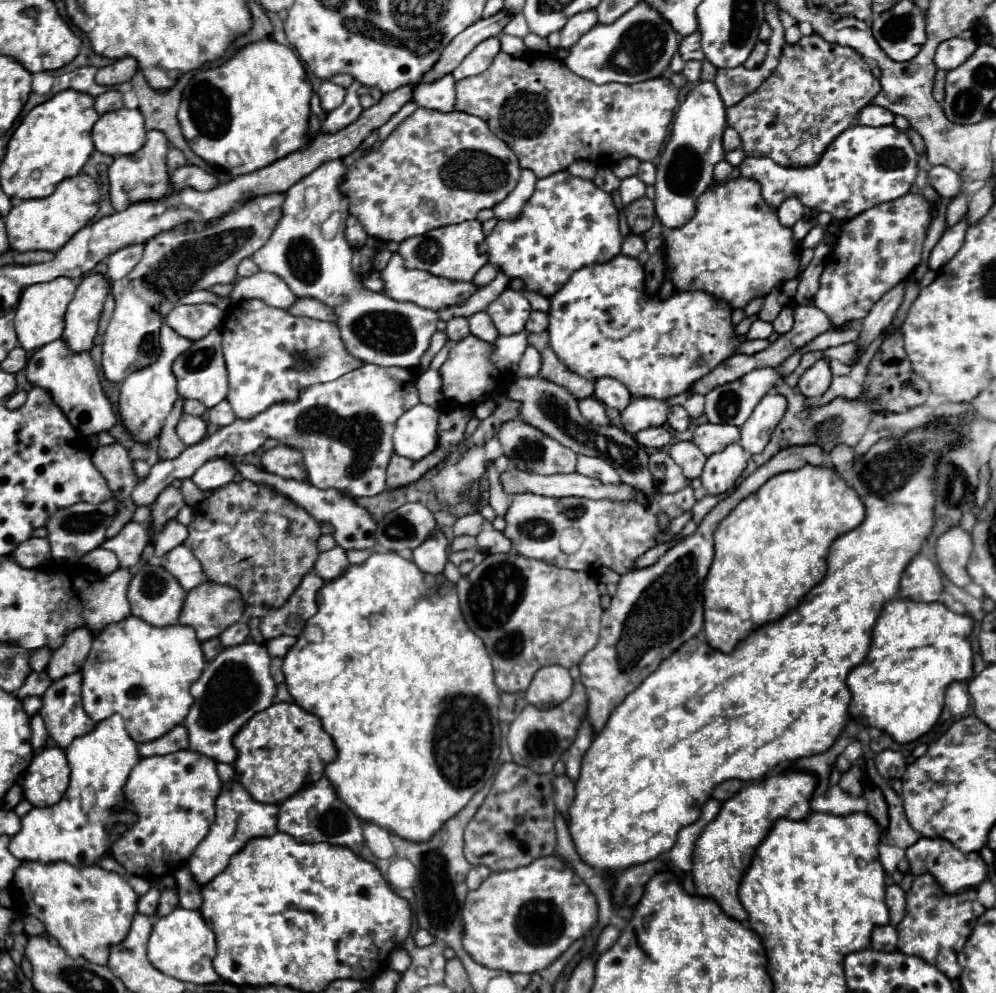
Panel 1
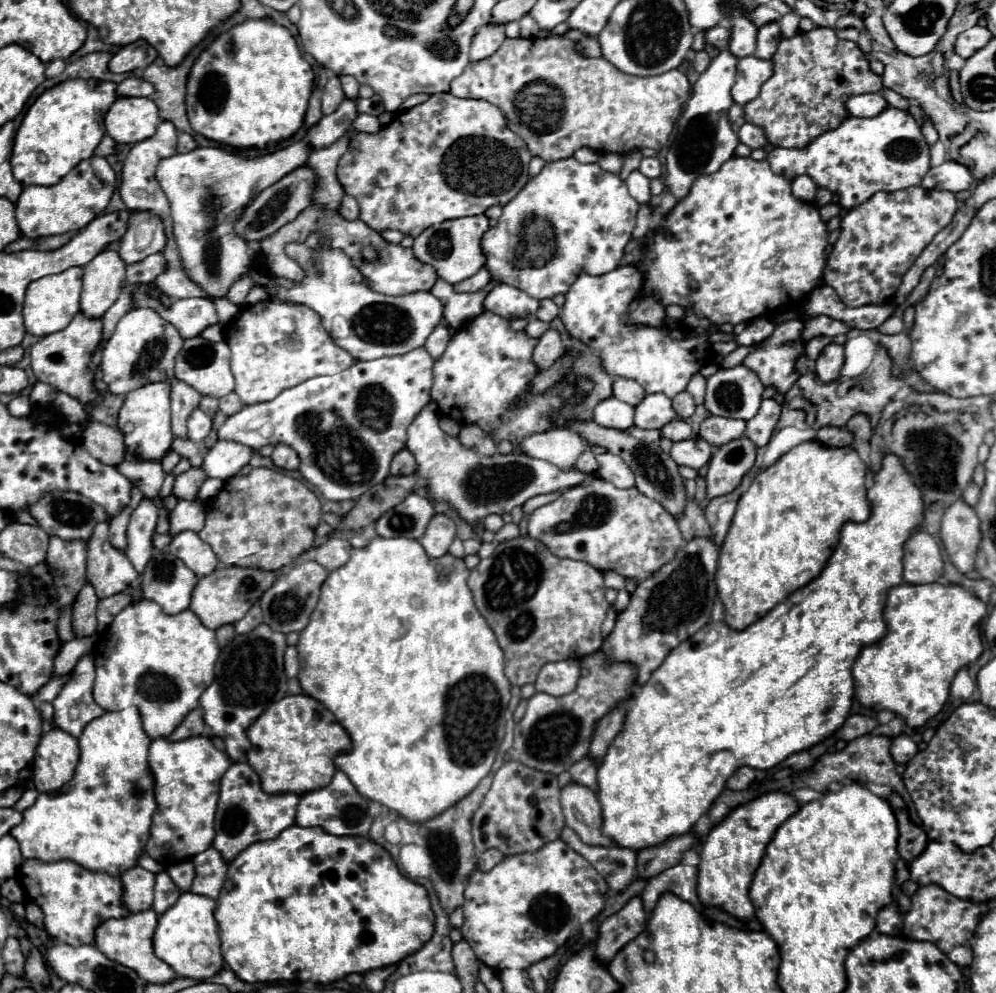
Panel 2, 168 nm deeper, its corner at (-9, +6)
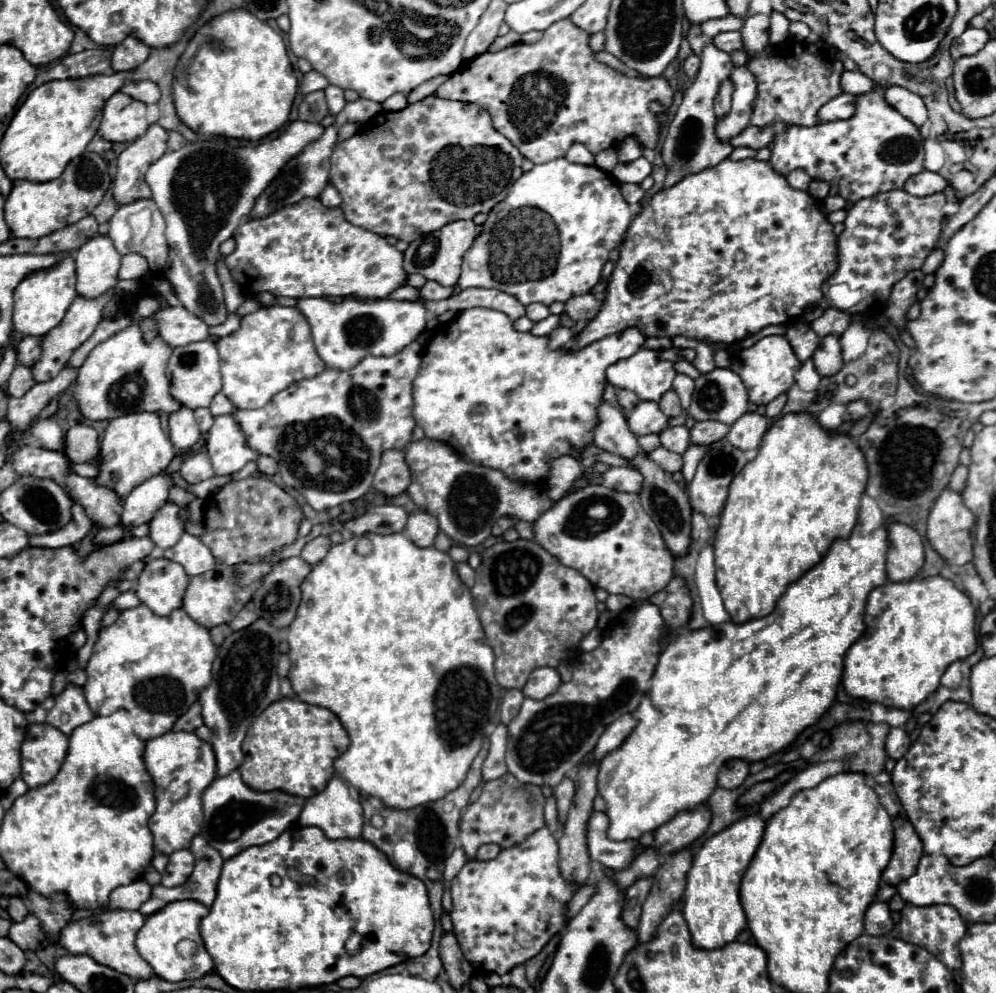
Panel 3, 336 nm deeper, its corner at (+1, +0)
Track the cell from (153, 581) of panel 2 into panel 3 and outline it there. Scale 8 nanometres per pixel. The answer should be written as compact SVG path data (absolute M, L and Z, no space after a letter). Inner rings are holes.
M153 559L147 561L139 575L137 597L155 615L169 615L181 607L187 583L189 575L185 575L185 569L179 563L169 559Z

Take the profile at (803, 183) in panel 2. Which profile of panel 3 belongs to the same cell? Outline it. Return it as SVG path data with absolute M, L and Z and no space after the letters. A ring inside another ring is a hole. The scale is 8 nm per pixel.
M797 169L797 171L791 171L791 173L787 175L787 181L789 181L789 185L791 185L793 189L807 189L809 183L811 183L811 177L809 177L805 171Z

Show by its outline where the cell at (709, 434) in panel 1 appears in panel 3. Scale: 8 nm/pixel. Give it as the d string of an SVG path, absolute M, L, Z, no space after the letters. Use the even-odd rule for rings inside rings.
M701 421L695 423L691 429L691 443L697 445L711 445L719 439L723 439L729 431L729 425L725 423L717 423L717 421Z

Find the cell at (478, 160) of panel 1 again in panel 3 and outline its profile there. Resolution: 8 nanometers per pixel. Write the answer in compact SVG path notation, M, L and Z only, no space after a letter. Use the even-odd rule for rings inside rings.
M431 95L395 113L381 111L353 137L337 143L331 155L329 181L343 199L341 209L347 221L377 235L393 235L411 243L421 235L441 229L445 223L489 213L523 175L521 161L519 149L493 127L485 109L475 103L447 101Z

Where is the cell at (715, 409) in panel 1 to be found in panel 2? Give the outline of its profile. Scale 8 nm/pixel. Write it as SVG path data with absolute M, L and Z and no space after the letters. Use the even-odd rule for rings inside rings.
M745 365L719 369L707 379L705 407L711 415L749 421L759 411L763 391L765 387L753 369Z

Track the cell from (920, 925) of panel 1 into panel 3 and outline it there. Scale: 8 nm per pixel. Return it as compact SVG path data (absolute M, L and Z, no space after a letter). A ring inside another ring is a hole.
M907 903L907 907L901 911L901 921L893 929L893 935L907 941L907 943L913 943L913 945L927 949L937 959L941 959L949 969L961 969L961 957L959 957L957 943L965 935L965 931L967 931L967 925L959 917L959 913L949 905L915 907L915 905Z

